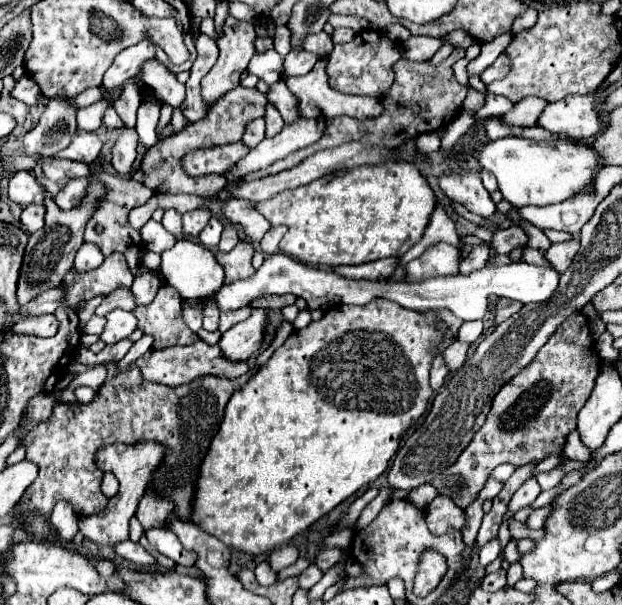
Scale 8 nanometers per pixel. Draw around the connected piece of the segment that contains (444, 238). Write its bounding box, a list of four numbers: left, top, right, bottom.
[398,204,462,267]

